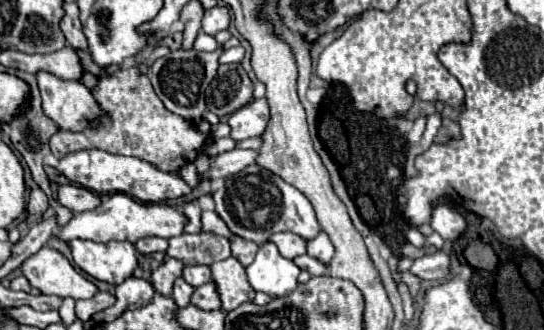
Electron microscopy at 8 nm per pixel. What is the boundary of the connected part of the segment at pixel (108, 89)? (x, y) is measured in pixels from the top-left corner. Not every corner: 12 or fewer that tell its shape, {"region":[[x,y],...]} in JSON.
{"region":[[137,62],[99,78],[109,114],[51,154],[135,156],[177,172],[205,134],[165,108]]}

